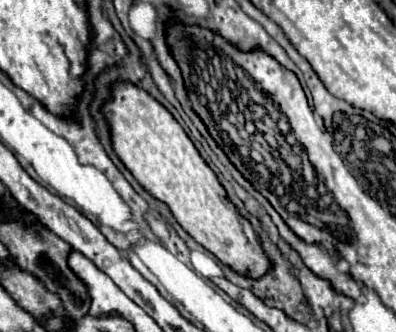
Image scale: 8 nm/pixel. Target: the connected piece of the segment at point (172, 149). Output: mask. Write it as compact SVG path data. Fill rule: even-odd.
M118 82L112 88L112 96L112 102L104 106L104 114L112 130L114 150L132 176L146 188L146 192L166 202L178 224L222 264L254 280L266 276L270 260L262 250L252 224L230 202L214 170L202 160L194 142L176 118L134 84Z

